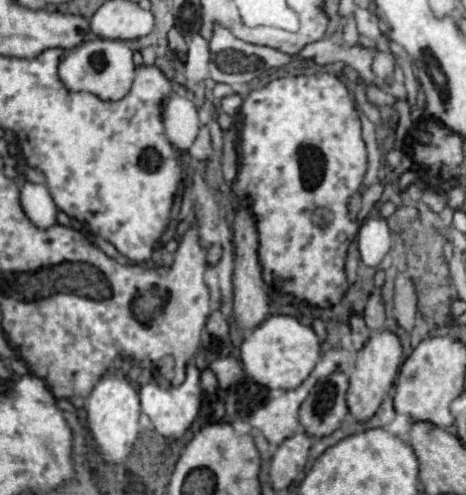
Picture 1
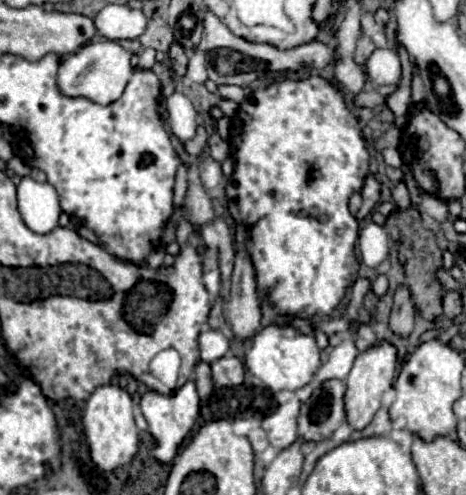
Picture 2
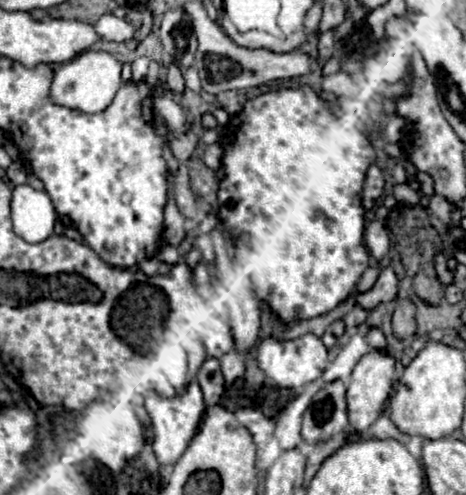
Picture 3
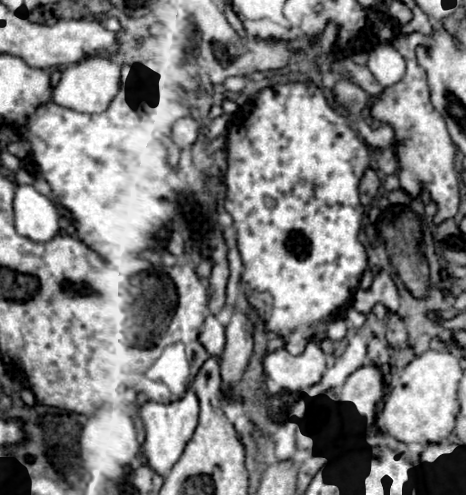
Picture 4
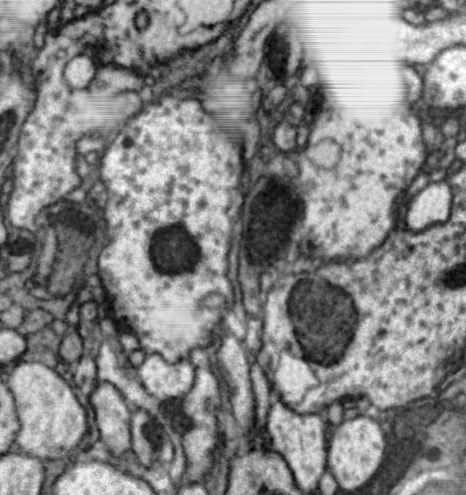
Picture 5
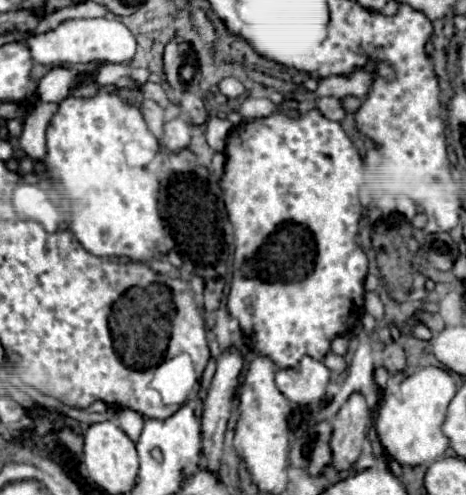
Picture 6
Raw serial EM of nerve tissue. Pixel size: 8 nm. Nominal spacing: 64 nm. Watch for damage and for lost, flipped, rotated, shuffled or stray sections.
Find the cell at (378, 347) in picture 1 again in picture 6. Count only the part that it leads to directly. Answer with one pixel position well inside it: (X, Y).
(349, 428)

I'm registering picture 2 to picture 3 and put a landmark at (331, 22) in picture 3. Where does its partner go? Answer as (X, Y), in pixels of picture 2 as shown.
(336, 16)

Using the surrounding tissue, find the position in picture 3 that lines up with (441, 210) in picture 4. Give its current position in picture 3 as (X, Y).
(445, 210)

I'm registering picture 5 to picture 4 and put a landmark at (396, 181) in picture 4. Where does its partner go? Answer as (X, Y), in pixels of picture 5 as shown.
(71, 187)

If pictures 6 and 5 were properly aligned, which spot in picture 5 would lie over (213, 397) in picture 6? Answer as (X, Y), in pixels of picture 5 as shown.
(252, 397)

